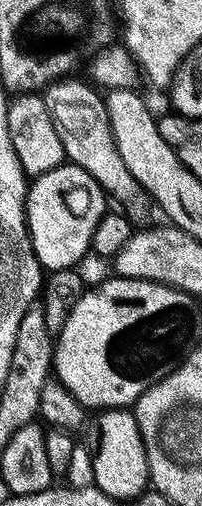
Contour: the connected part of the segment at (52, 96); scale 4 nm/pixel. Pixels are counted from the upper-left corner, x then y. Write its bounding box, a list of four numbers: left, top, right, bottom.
[41,80,153,223]

